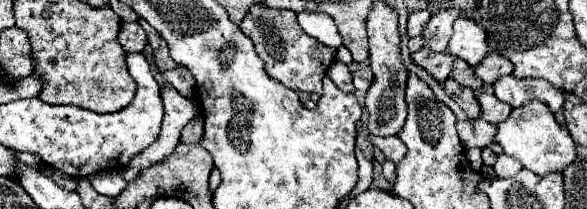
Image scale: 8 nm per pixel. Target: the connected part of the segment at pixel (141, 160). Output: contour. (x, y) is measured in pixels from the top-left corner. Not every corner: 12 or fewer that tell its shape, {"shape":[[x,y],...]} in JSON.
{"shape":[[161,88],[165,118],[155,144],[119,170],[125,182],[163,162],[195,118],[191,100]]}

